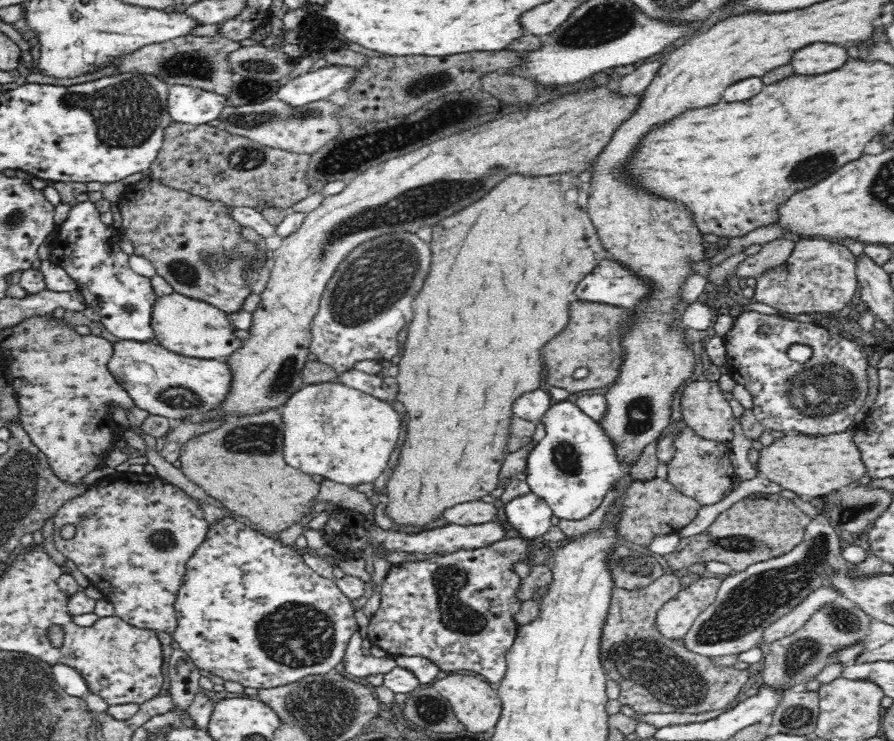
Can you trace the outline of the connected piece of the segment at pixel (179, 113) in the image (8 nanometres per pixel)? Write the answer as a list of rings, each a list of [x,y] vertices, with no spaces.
[[[183,84],[169,85],[167,105],[174,122],[207,124],[220,114],[226,97]]]

